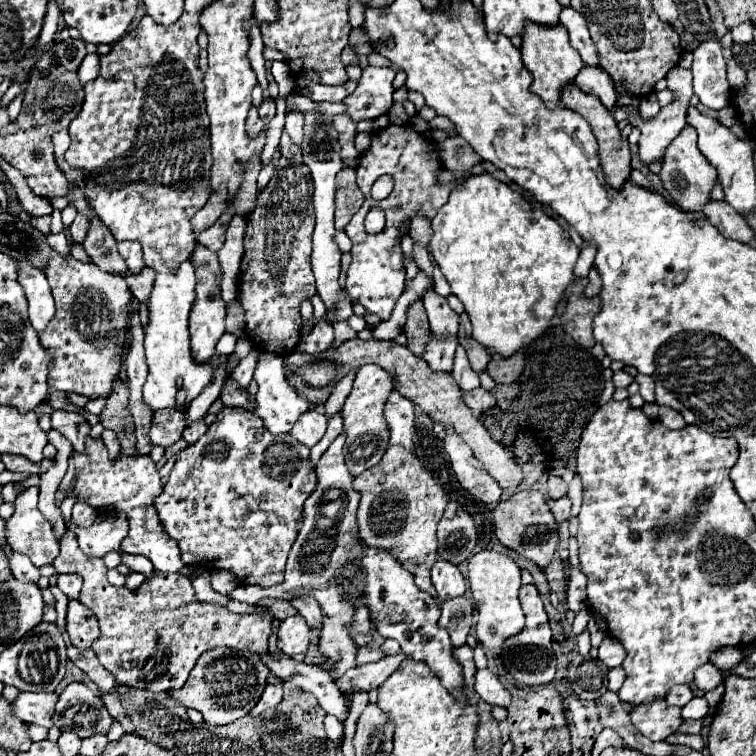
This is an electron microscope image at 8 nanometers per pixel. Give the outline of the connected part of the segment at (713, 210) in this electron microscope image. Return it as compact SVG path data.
M708 200L702 206L702 212L724 236L740 240L740 242L750 242L750 238L754 238L754 232L746 224L746 218L736 214L736 210L732 210L732 206L728 206L728 202Z

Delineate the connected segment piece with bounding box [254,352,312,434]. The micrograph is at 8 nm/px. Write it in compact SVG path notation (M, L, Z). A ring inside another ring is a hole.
M268 352L260 354L258 364L256 364L256 372L254 372L254 380L258 382L254 414L260 414L260 418L264 420L264 428L270 434L290 432L294 422L300 418L300 414L304 414L312 406L308 400L300 398L296 394L296 390L286 382L284 372L282 372L282 356L278 356L278 354L268 354Z

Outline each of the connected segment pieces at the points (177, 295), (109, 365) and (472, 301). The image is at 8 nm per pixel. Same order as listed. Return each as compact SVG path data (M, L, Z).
M186 260L176 272L156 274L150 298L148 298L148 324L144 326L144 348L148 362L148 378L144 384L144 402L152 410L176 408L178 392L186 394L186 404L190 404L212 380L214 366L212 360L196 362L190 350L190 332L188 332L188 312L194 302L194 266Z
M52 252L46 264L46 278L56 300L52 326L40 334L40 344L52 356L48 366L48 384L54 390L76 392L88 398L108 396L112 380L120 372L126 346L126 328L130 316L130 288L122 276L106 274L94 264L76 258L62 258Z
M484 172L466 176L452 188L448 202L432 218L432 230L434 234L428 248L446 276L452 294L464 304L472 322L472 336L482 346L508 356L536 340L552 324L556 298L560 298L566 286L574 280L572 270L580 252L554 218L534 208L508 184Z

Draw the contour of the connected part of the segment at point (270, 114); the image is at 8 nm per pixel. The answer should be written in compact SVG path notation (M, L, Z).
M264 100L264 102L260 104L258 112L260 112L260 118L262 118L262 122L264 122L266 126L270 126L272 118L276 116L276 106L274 106L274 102L272 102L272 100Z

